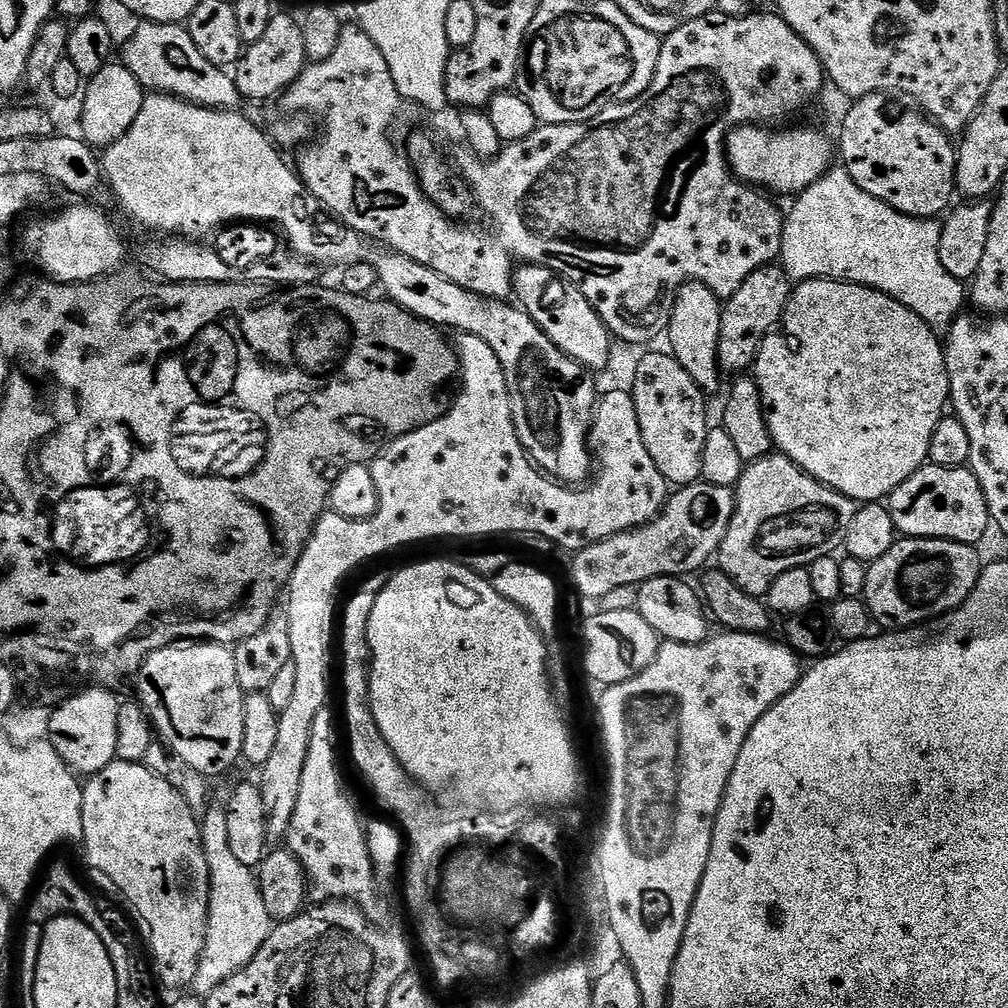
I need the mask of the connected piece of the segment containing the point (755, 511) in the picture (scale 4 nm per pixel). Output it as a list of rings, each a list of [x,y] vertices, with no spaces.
[[[769,454],[761,460],[751,461],[740,475],[740,481],[734,491],[736,509],[724,540],[720,543],[718,568],[739,588],[746,590],[746,594],[757,598],[767,597],[778,574],[786,574],[786,570],[802,568],[813,564],[818,558],[833,555],[837,551],[835,548],[839,549],[843,545],[846,530],[850,530],[850,522],[854,522],[858,507],[857,501],[846,498],[830,486],[818,482],[790,458],[779,454]]]

